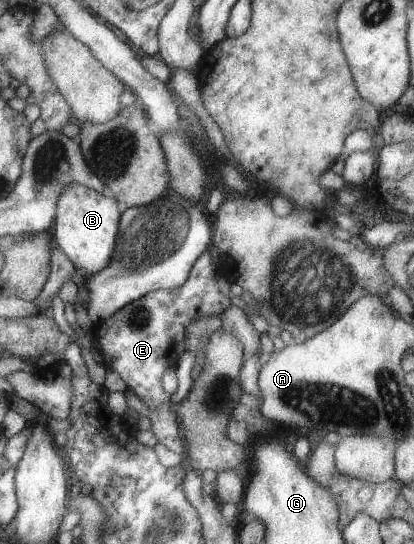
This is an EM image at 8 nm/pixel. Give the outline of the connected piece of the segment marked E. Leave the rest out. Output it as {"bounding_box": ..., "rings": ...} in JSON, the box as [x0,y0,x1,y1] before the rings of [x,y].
{"bounding_box":[95,251,233,455],"rings":[[[204,251],[203,258],[184,287],[153,292],[130,303],[124,310],[112,315],[111,319],[95,324],[96,345],[104,353],[106,367],[120,374],[128,388],[147,404],[151,410],[149,418],[153,423],[152,429],[159,442],[180,455],[186,453],[186,439],[172,405],[172,395],[164,387],[164,377],[168,369],[175,368],[180,357],[188,352],[188,327],[204,315],[223,316],[233,307],[232,299],[220,289],[220,272],[221,265],[214,261],[212,251]]]}

